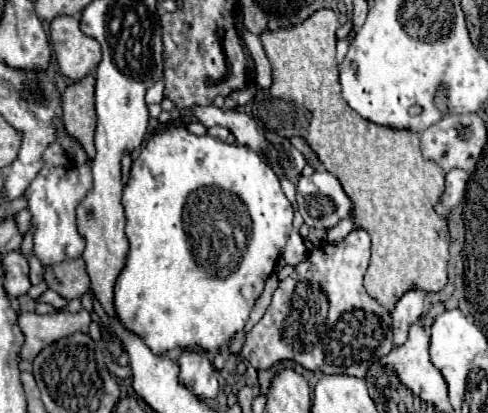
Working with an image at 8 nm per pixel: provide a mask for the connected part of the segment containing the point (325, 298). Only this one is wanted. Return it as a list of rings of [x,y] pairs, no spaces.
[[[355,229],[339,243],[323,243],[321,249],[315,249],[309,259],[299,263],[295,271],[279,283],[263,319],[247,333],[241,349],[243,361],[255,369],[269,369],[281,361],[295,361],[313,373],[319,369],[323,375],[365,377],[367,369],[393,349],[391,313],[363,287],[363,277],[371,257],[369,249],[371,235],[363,229]]]

